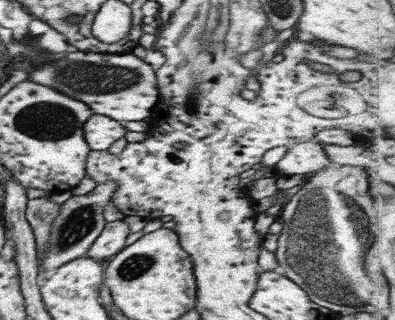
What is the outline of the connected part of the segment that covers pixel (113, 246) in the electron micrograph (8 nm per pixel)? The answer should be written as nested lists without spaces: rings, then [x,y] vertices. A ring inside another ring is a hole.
[[[124,220],[106,222],[85,256],[96,261],[110,259],[123,249],[124,240],[128,234],[128,224]]]

